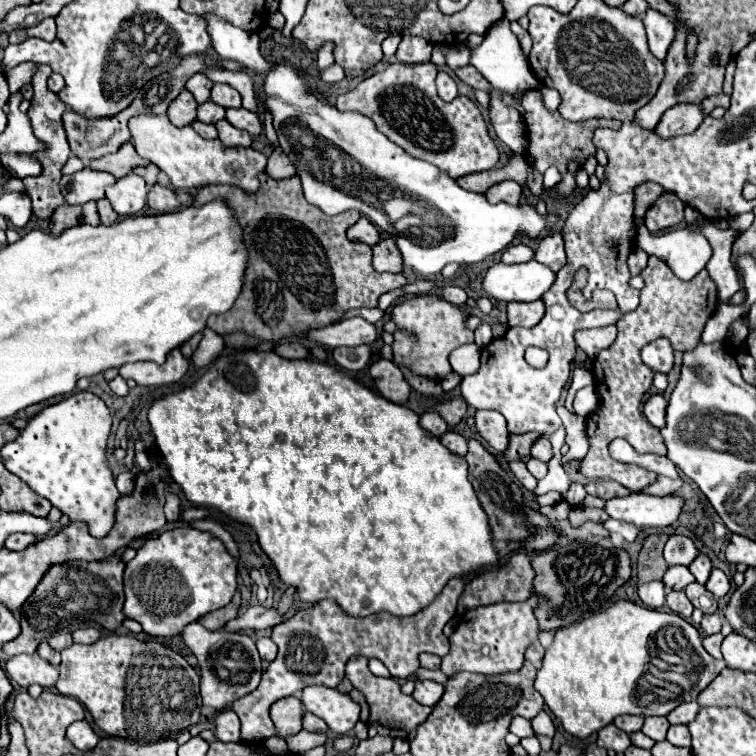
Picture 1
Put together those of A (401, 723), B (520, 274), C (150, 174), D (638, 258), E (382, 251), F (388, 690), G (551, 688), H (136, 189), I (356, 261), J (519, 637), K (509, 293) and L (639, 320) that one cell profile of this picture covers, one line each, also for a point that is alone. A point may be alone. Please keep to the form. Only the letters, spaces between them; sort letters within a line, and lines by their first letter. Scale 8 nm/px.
A F
B K
C
D
E
G
H
I
J
L

